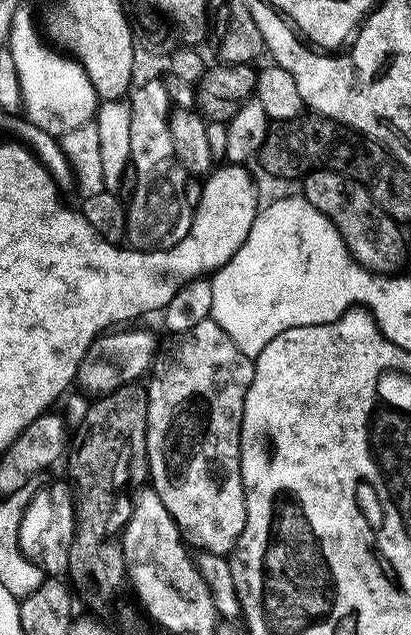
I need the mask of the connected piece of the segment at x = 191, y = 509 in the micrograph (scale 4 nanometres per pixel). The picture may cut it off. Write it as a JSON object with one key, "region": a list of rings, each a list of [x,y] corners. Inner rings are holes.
{"region":[[[214,320],[200,322],[200,326],[192,326],[190,330],[179,335],[176,342],[166,353],[159,355],[152,365],[150,384],[145,385],[146,390],[146,467],[148,480],[152,485],[152,491],[158,496],[158,501],[164,506],[164,510],[174,519],[178,525],[178,531],[191,545],[202,548],[203,553],[211,556],[223,556],[233,553],[238,545],[240,534],[244,530],[246,521],[246,495],[242,485],[242,411],[244,410],[244,398],[248,394],[248,386],[254,381],[254,360],[246,356],[228,338],[228,334]]]}

